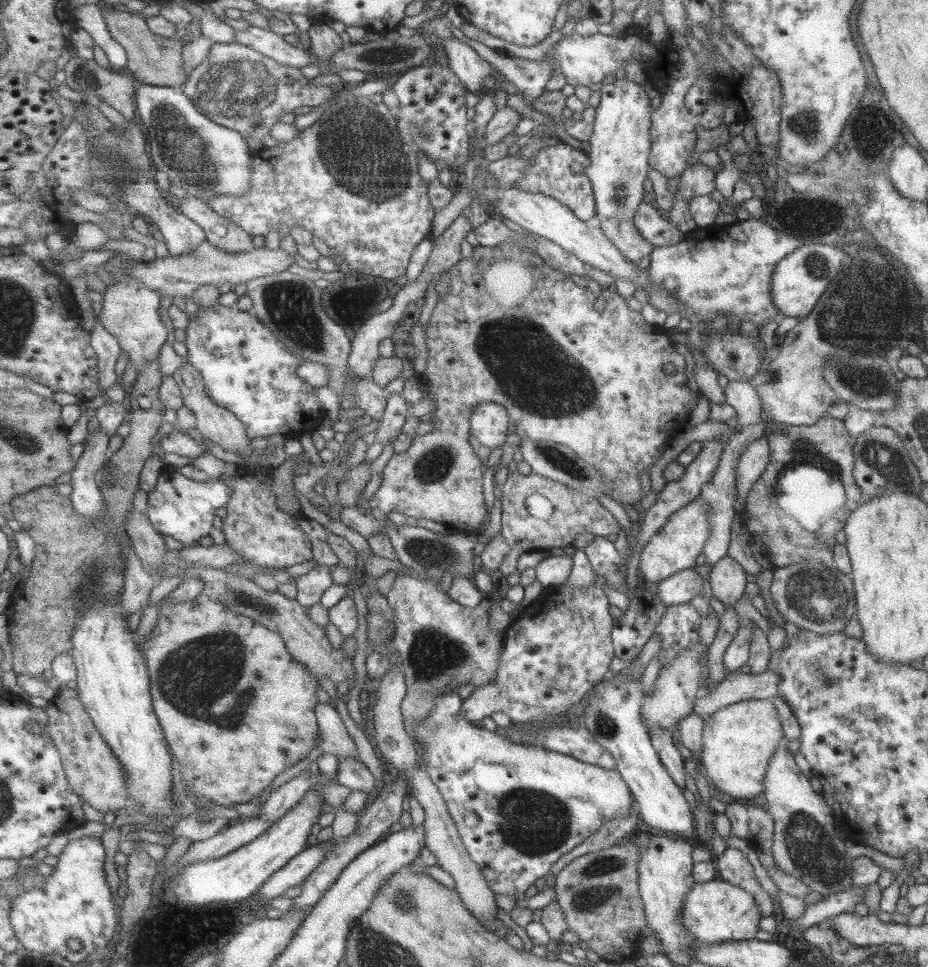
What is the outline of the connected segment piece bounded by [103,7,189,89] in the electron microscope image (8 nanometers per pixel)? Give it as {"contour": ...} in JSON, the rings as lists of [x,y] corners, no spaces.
{"contour":[[[104,7],[103,13],[113,38],[118,40],[128,52],[127,67],[140,84],[171,86],[182,89],[189,76],[184,71],[183,47],[187,43],[185,37],[176,40],[166,36],[159,36],[149,28],[147,17],[131,10],[120,7],[115,9],[113,7]]]}

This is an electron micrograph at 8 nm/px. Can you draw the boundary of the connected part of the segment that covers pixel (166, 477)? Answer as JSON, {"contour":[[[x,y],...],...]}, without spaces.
{"contour":[[[171,467],[161,470],[154,489],[148,493],[147,513],[155,530],[171,544],[193,547],[213,530],[213,518],[217,510],[227,506],[235,488],[221,479],[201,482],[187,478],[181,471]]]}

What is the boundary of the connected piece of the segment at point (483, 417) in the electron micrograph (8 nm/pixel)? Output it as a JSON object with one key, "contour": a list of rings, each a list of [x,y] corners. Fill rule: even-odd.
{"contour":[[[481,402],[472,414],[472,434],[483,446],[499,448],[508,439],[511,428],[510,411],[497,403]]]}

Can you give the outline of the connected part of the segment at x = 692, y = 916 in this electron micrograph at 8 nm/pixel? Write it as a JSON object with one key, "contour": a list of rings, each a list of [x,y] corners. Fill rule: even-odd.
{"contour":[[[711,879],[693,883],[684,898],[680,921],[695,938],[695,947],[699,947],[755,939],[761,917],[757,903],[748,892],[734,884]]]}

